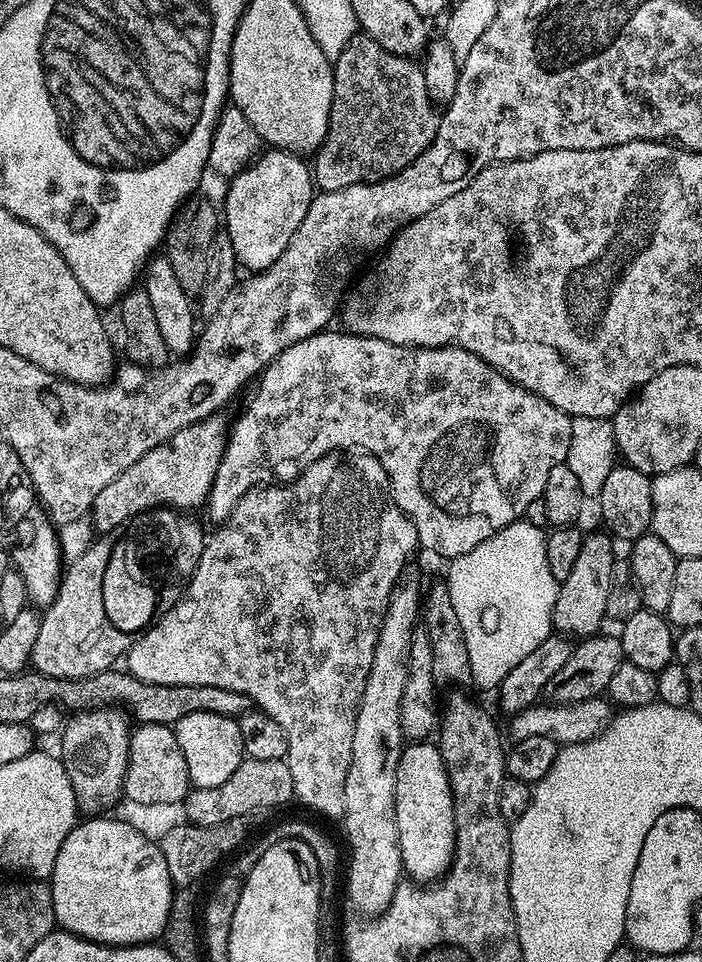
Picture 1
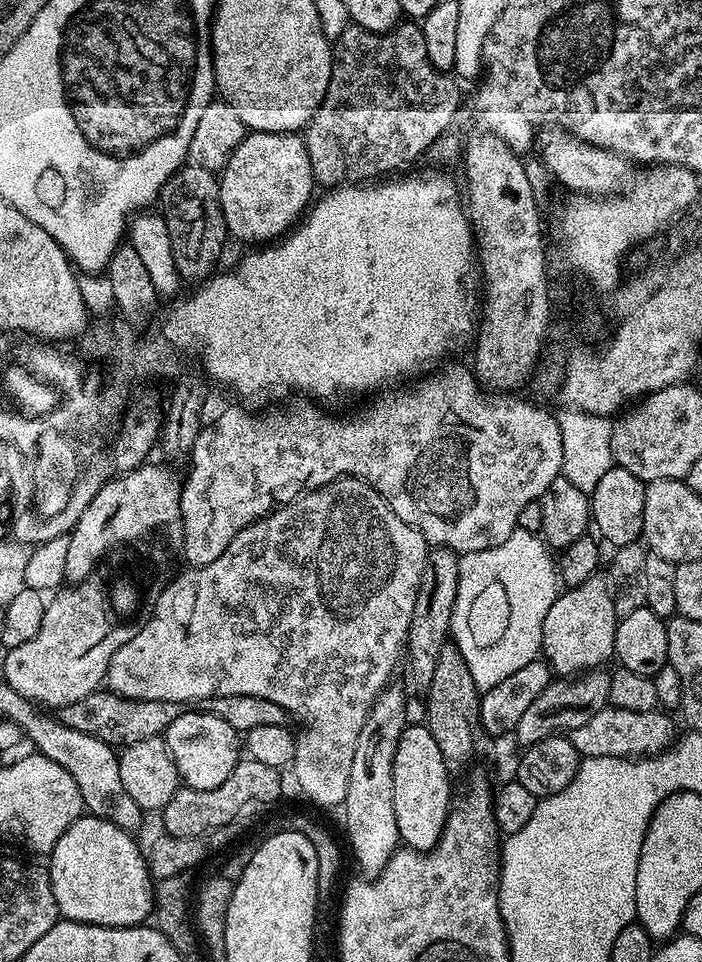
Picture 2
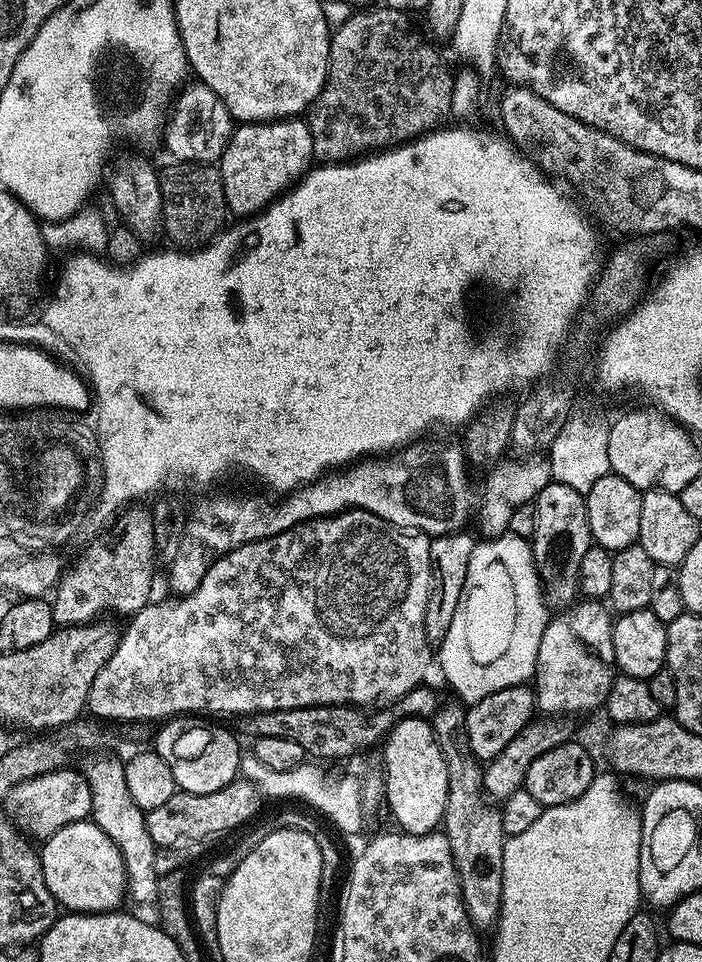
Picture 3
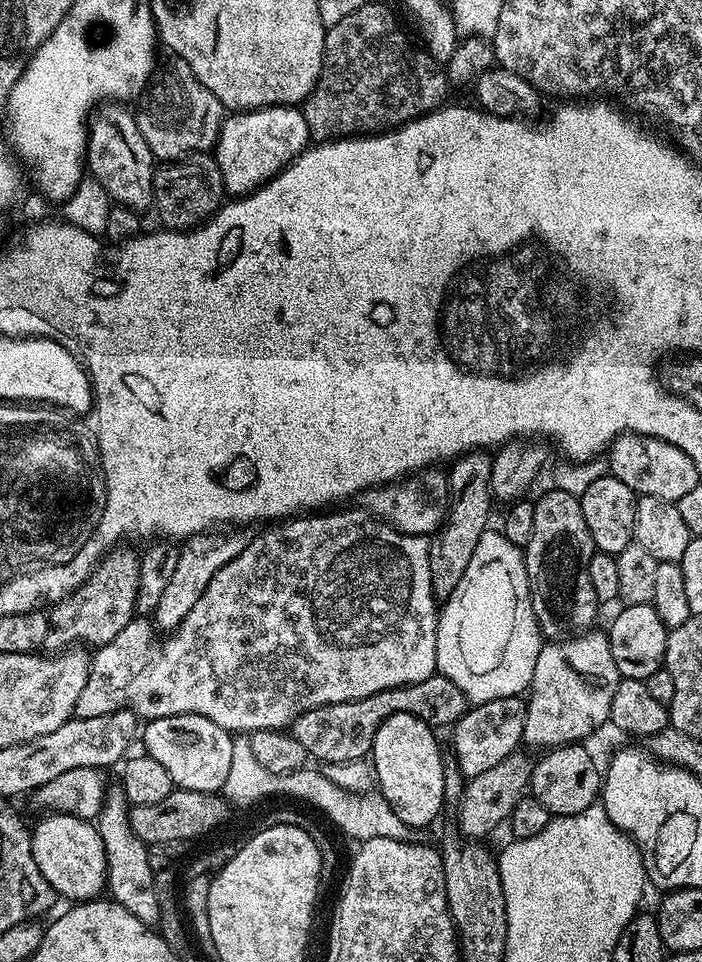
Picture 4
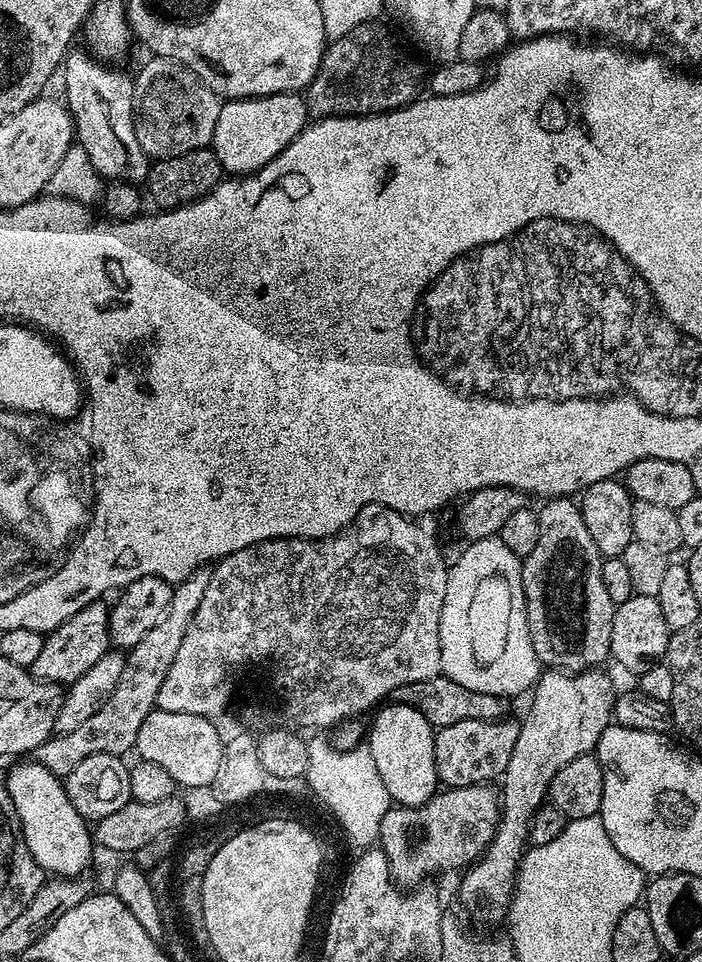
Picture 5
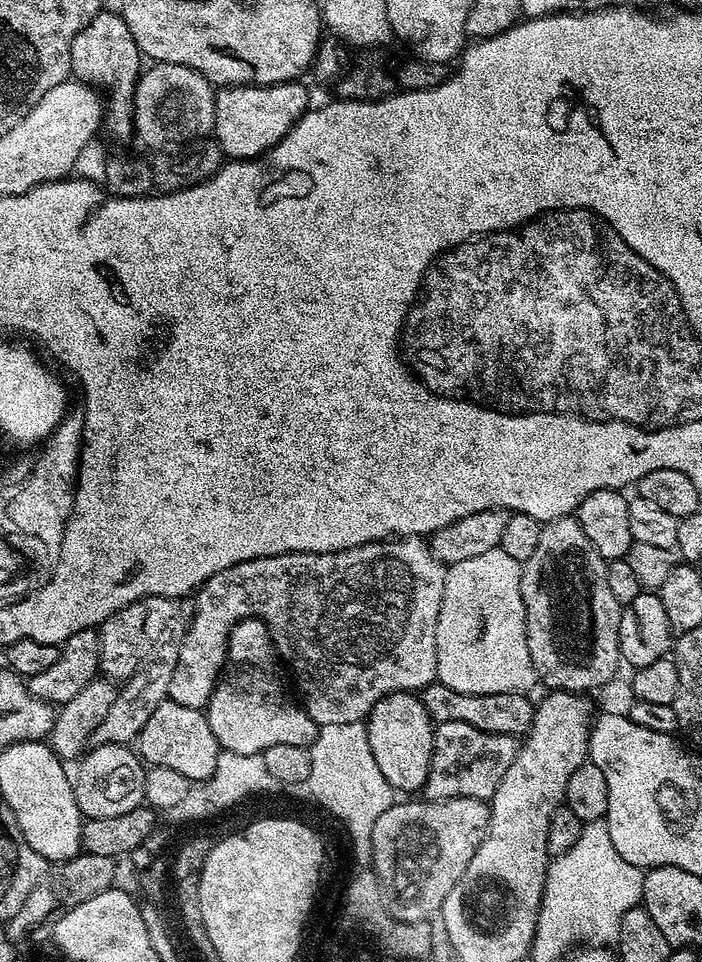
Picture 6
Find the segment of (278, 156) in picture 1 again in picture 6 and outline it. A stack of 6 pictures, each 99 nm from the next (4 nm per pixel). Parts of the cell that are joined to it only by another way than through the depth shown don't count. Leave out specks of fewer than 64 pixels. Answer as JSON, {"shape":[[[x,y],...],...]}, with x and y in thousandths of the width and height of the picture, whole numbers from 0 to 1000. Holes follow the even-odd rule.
{"shape":[[[427,85],[369,89],[319,89],[308,98],[305,146],[330,166],[358,166],[402,144],[440,115],[440,93]]]}

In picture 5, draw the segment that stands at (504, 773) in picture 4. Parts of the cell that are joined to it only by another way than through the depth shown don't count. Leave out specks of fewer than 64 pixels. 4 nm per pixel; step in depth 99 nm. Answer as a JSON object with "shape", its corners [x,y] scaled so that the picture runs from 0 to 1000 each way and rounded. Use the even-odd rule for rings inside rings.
{"shape":[[[695,813],[657,819],[634,818],[594,840],[554,840],[544,850],[538,880],[553,894],[560,916],[570,921],[587,921],[597,916],[593,915],[597,911],[620,912],[677,898],[707,872],[707,860],[712,857],[715,827],[701,818]]]}

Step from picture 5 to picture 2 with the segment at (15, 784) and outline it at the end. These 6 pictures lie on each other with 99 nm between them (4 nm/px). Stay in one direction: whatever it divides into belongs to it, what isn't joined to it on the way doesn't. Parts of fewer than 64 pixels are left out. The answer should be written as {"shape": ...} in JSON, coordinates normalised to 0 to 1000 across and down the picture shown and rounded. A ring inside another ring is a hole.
{"shape":[[[121,846],[113,852],[105,853],[88,867],[88,871],[83,871],[83,875],[77,879],[77,884],[71,888],[74,899],[67,899],[66,905],[68,912],[74,914],[74,924],[77,925],[77,933],[80,941],[85,947],[87,953],[93,956],[110,956],[118,960],[138,960],[140,963],[157,963],[158,965],[191,965],[204,962],[207,957],[218,951],[218,924],[219,912],[211,904],[211,895],[207,887],[199,886],[197,878],[188,874],[189,866],[187,864],[170,861],[167,857],[160,857],[155,852],[147,852],[130,846]]]}

